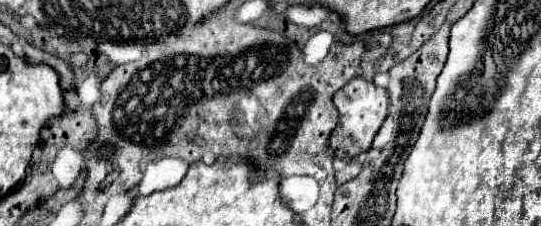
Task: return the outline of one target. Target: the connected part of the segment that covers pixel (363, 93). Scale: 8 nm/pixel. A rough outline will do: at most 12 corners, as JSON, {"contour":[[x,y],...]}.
{"contour":[[364,78],[334,94],[330,148],[352,160],[368,150],[388,92]]}

